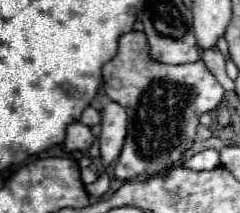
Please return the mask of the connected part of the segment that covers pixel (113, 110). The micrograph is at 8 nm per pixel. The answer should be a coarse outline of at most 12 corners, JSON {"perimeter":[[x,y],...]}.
{"perimeter":[[110,102],[102,110],[100,156],[104,166],[120,156],[126,110]]}

